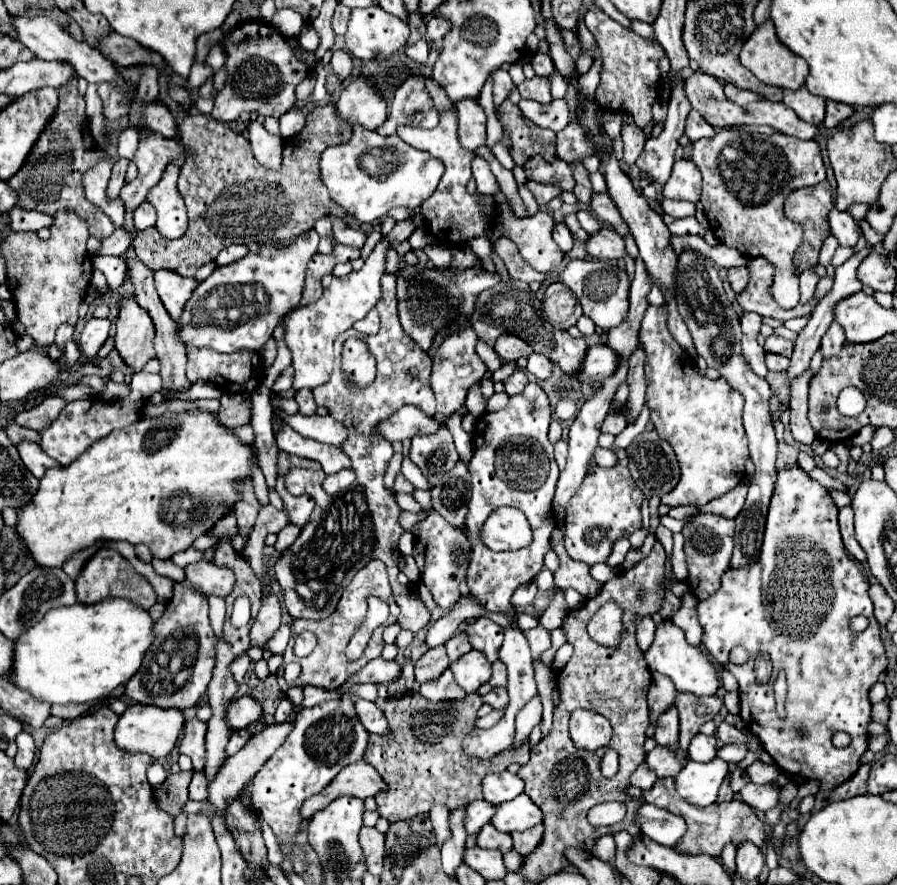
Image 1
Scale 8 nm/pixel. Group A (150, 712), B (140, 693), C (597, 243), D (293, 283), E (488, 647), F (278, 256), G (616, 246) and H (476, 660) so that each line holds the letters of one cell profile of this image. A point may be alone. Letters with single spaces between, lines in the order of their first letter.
A
B
C G
D F
E
H

